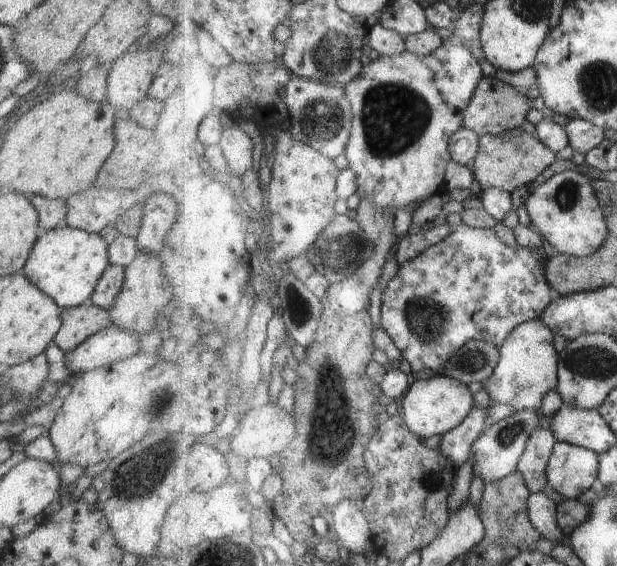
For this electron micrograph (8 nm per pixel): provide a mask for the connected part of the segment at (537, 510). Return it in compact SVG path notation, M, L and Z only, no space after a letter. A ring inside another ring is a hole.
M546 490L532 493L529 499L531 520L541 530L541 535L555 545L564 541L567 536L558 521L558 508L559 505L556 505Z

